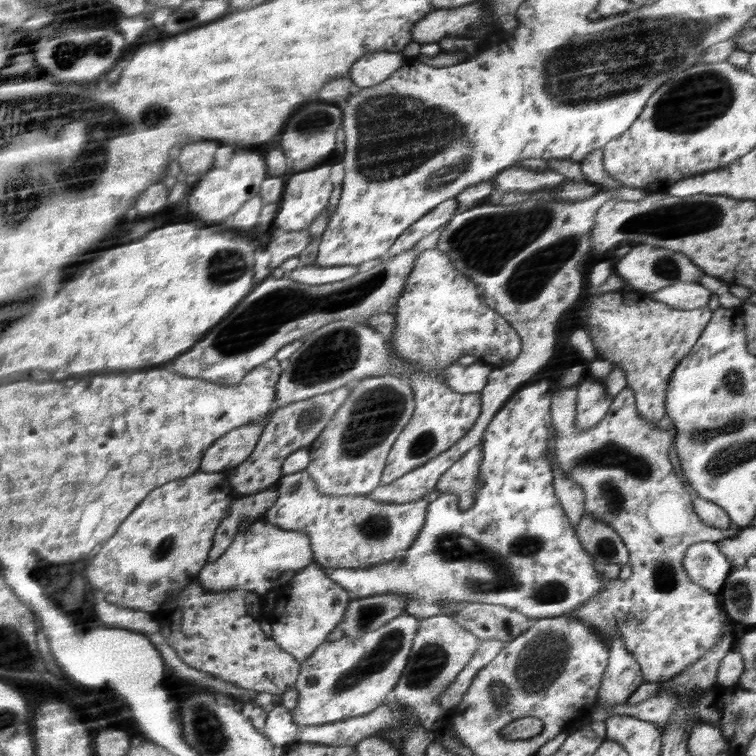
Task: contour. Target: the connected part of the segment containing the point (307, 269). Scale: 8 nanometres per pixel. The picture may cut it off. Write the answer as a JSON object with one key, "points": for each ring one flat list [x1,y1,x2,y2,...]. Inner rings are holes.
{"points":[[346,264,346,266,305,266,296,268,289,273,290,279,299,284,327,284,346,280,358,273,358,266]]}

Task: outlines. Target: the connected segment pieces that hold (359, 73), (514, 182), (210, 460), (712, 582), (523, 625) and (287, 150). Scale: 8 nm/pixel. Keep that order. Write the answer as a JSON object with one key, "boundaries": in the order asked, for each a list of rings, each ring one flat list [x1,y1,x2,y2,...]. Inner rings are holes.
{"boundaries":[[[376,51,356,61,349,77,358,89,380,84,408,61,401,53]],[[511,165,503,169,496,179,492,178,494,190,509,190,512,192,532,192,559,185,567,181,567,176,558,171,546,169,545,172,530,170,520,165]],[[264,420,260,424,240,426,220,437,202,455,200,470,230,473,238,464,246,462,259,442,266,422]],[[698,542,683,558,684,570,706,590,720,592,733,568,733,560,718,549,718,543]],[[470,603,458,610,452,617,456,624,464,626,466,630,470,630,478,638,502,640,505,643,518,638,519,634,526,632,534,624,533,619,528,619,524,614,520,614,518,610,510,610,510,608,500,606,500,604]],[[312,104,300,110,298,114,292,116,292,122,286,124,286,130,282,134,280,146,285,155,288,155,291,173,300,173,314,168,318,162,322,162,336,146,336,132,342,126,341,108,336,108,332,104]]]}

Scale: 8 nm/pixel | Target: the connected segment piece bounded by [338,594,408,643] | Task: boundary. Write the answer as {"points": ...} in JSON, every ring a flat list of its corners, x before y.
{"points":[[376,594,366,598,353,598,348,605,346,616,338,624,344,632,345,643,358,640,367,632,374,632,400,613,407,611,408,598,400,594]]}

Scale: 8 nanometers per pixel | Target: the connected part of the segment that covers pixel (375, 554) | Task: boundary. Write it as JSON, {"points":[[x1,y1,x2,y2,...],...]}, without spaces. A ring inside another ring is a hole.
{"points":[[306,469,280,477,279,500,266,517,258,519,292,531,306,531,311,538,312,558,327,568,366,568,378,562,400,562,426,523,428,504,438,498,438,488,414,502,376,502,368,496,352,494,328,496,319,490]]}

